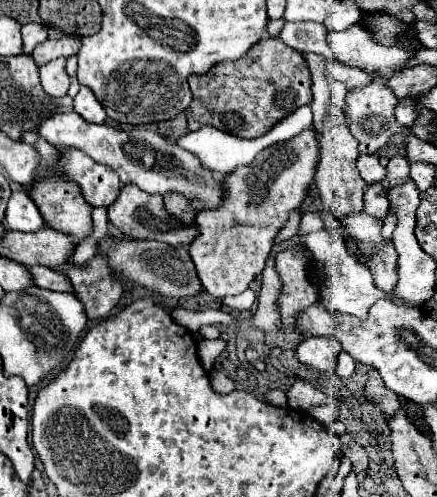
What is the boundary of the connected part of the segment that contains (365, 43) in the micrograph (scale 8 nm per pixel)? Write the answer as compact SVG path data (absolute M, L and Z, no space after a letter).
M355 23L351 27L347 27L345 31L331 31L327 37L327 43L335 55L335 59L345 65L345 67L353 67L353 69L361 69L365 73L377 73L383 77L383 81L391 79L395 73L399 73L403 69L403 65L413 57L411 49L415 49L419 45L417 41L417 31L413 25L409 25L407 35L403 35L401 39L397 39L393 45L381 45L373 39L373 33L369 29L365 29L363 25Z

